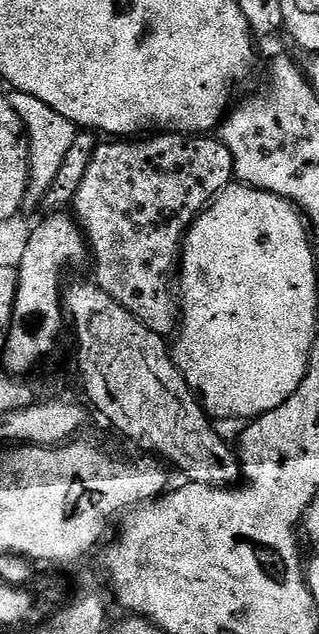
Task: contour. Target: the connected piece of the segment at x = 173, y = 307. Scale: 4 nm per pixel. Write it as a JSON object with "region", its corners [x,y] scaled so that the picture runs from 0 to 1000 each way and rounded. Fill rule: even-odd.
{"region":[[[505,208],[489,215],[458,216],[451,221],[320,222],[307,229],[304,238],[285,246],[285,256],[273,262],[270,278],[260,279],[260,287],[248,293],[248,300],[235,303],[223,323],[226,336],[235,339],[241,349],[254,352],[254,360],[266,366],[266,379],[276,393],[285,396],[285,407],[304,412],[292,420],[295,429],[304,431],[298,434],[304,450],[323,454],[323,461],[335,461],[335,467],[373,473],[386,479],[386,486],[398,486],[398,492],[411,492],[439,508],[461,511],[461,517],[473,517],[486,525],[508,530],[530,530],[530,525],[539,528],[558,519],[561,503],[567,500],[561,464],[549,456],[549,446],[561,438],[567,396],[580,372],[589,369],[592,358],[602,356],[608,347],[643,333],[646,325],[730,285],[730,248],[715,233],[693,226],[690,216],[680,215],[608,215],[564,208]]]}

